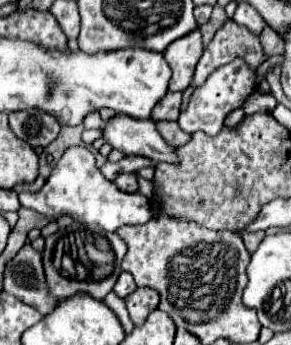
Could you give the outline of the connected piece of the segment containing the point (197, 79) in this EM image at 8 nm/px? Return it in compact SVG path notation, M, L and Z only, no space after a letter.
M232 19L226 21L226 25L222 25L216 35L212 37L212 41L204 47L204 53L196 65L196 73L194 73L194 85L202 85L202 81L218 67L222 67L222 63L230 63L236 57L246 59L246 63L252 69L258 69L258 65L262 61L268 59L268 55L264 53L258 37L248 31L246 27L240 27L238 23L234 23Z

